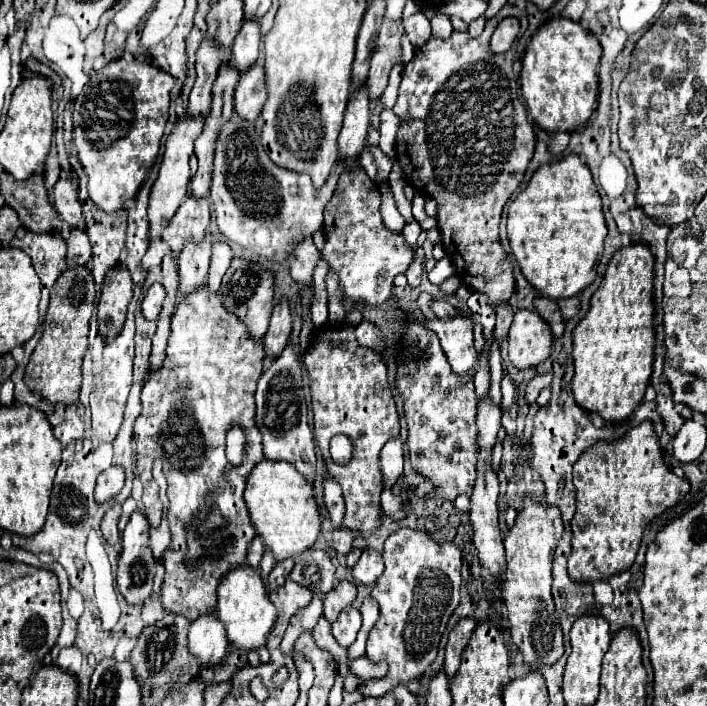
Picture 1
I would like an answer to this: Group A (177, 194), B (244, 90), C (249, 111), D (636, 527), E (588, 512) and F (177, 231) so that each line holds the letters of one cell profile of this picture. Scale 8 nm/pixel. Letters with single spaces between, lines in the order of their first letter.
A
B C
D E
F

